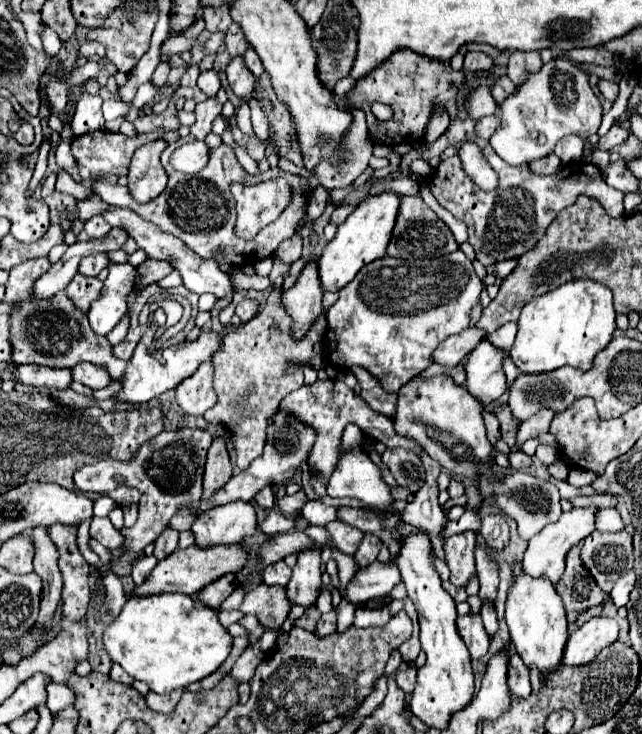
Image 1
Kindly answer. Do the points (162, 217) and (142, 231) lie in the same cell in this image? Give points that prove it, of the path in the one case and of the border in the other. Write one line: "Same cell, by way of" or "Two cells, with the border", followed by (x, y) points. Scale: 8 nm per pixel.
Two cells, with the border (109, 205), (133, 210), (136, 214), (142, 216), (144, 220), (155, 224), (160, 230), (180, 238), (201, 259), (217, 260)

